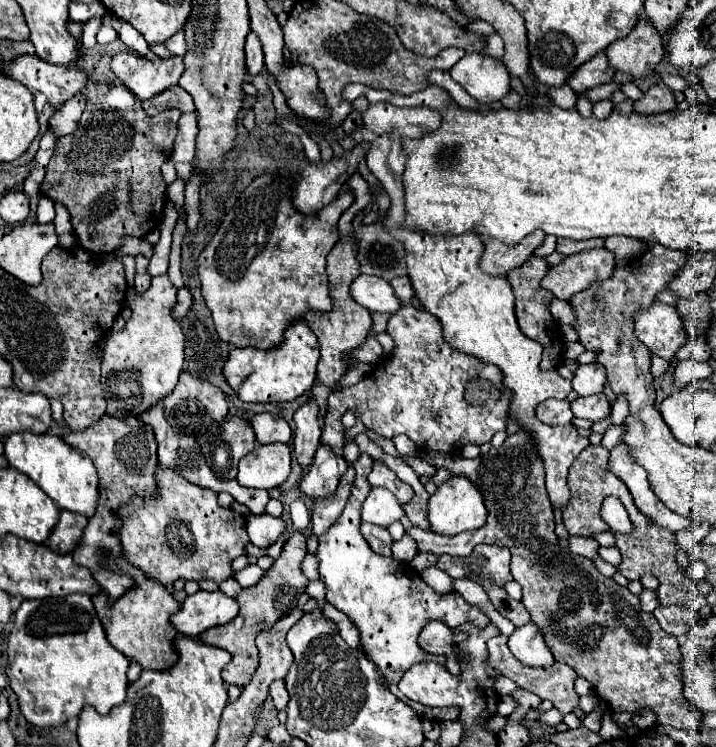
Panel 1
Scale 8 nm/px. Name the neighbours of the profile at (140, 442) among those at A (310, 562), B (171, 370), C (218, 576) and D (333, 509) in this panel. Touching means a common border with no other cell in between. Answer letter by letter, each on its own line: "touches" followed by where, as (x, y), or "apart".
A: apart
B: touches (121, 419)
C: touches (128, 503)
D: apart

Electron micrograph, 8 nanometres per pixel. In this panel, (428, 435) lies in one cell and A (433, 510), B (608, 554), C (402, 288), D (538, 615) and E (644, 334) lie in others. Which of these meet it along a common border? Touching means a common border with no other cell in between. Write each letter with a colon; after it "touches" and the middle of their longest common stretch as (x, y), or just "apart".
A: apart
B: apart
C: touches (410, 305)
D: touches (441, 452)
E: apart

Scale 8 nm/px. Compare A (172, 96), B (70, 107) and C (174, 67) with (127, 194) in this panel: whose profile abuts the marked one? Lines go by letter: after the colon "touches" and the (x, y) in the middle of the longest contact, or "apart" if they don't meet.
A: touches (160, 112)
B: touches (78, 120)
C: touches (126, 86)

